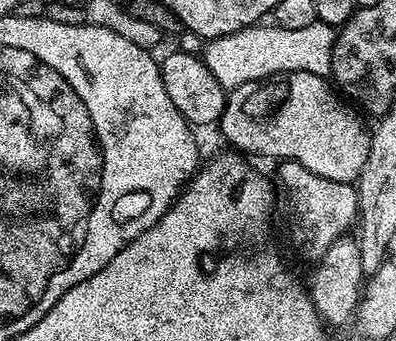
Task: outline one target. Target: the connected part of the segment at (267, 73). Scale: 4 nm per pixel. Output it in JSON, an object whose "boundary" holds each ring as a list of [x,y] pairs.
{"boundary":[[[319,20],[296,31],[288,31],[273,23],[259,23],[227,37],[207,40],[204,60],[208,71],[216,75],[216,83],[223,85],[227,91],[238,91],[241,85],[250,87],[288,73],[311,73],[329,78],[335,36],[335,26]]]}

